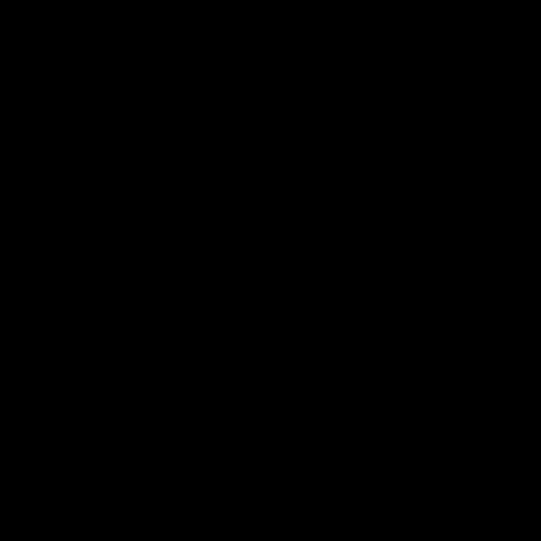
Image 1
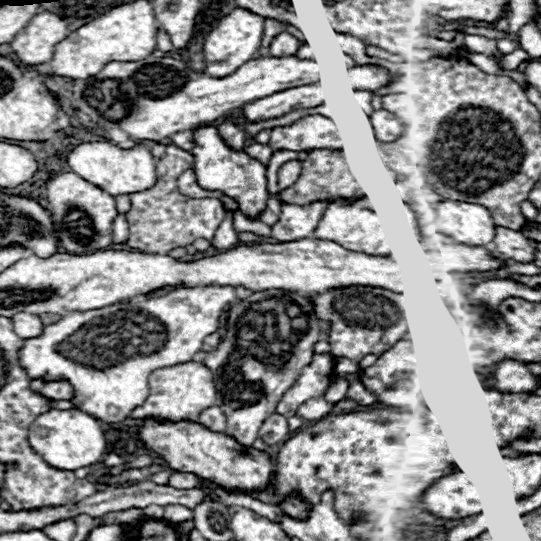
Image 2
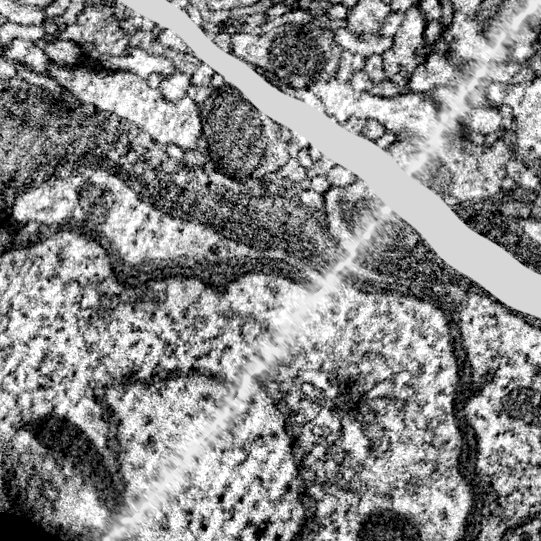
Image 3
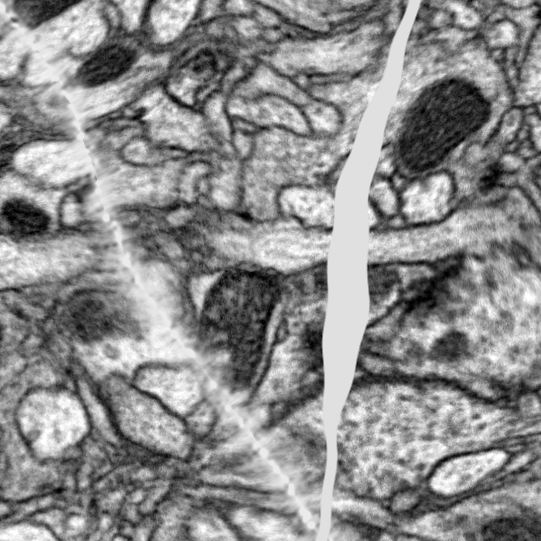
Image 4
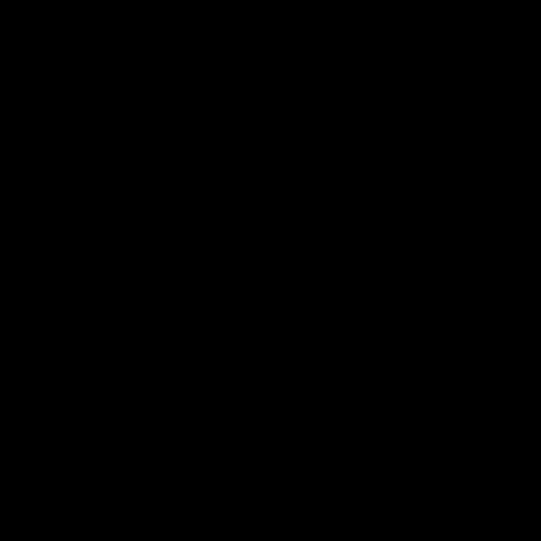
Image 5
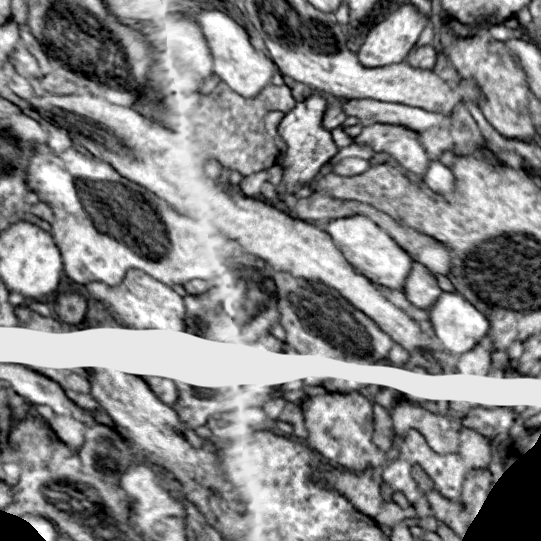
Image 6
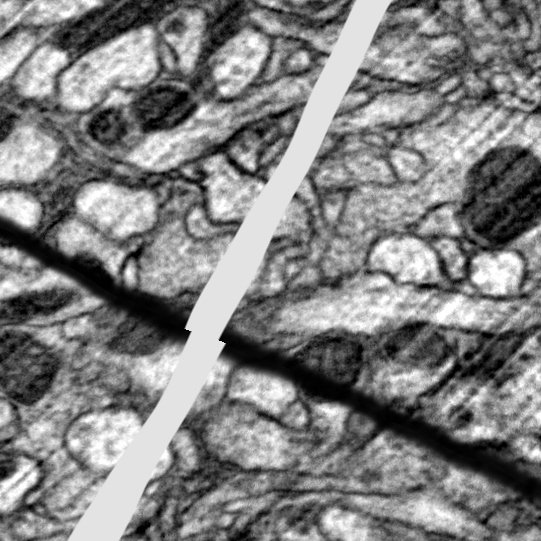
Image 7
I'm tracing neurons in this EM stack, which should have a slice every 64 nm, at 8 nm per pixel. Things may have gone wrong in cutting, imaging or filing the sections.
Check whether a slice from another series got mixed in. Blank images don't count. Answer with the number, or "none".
3

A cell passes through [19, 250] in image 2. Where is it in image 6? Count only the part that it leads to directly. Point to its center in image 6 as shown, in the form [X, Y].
[50, 85]

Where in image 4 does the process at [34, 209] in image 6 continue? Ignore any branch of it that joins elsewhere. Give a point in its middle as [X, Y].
[60, 348]

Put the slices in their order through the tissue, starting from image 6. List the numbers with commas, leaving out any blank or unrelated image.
6, 2, 7, 4

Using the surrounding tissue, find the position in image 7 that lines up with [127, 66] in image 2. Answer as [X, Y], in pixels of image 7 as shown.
[133, 92]

